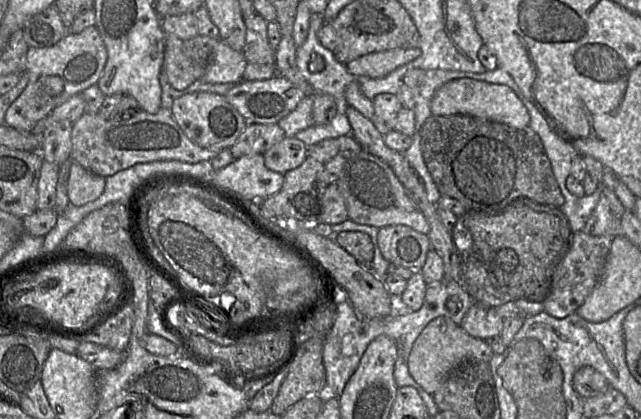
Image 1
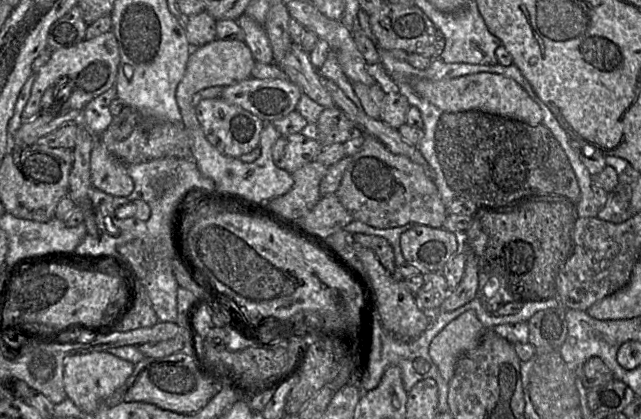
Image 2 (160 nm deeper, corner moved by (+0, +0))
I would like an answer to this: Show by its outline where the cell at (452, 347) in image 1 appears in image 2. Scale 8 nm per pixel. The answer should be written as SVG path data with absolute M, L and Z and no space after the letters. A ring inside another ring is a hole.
M468 310L432 339L429 356L445 381L449 382L453 377L458 359L473 350L486 332L475 313Z

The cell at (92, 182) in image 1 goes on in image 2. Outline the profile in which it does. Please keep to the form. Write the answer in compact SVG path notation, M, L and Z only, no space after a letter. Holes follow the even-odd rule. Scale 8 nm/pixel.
M96 140L90 157L93 188L115 197L130 195L134 189L134 183L128 175L127 167Z

